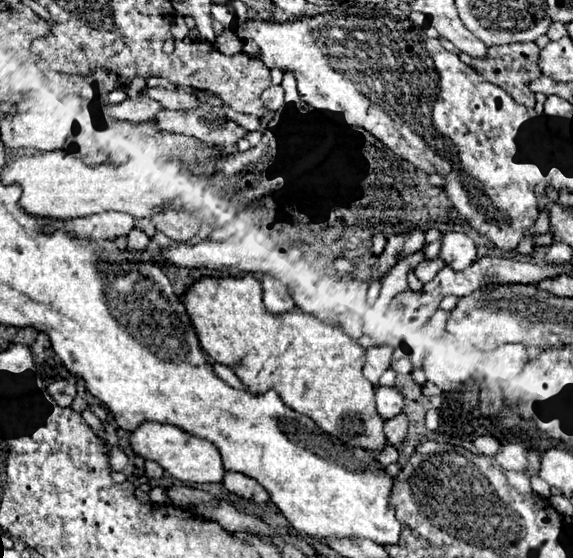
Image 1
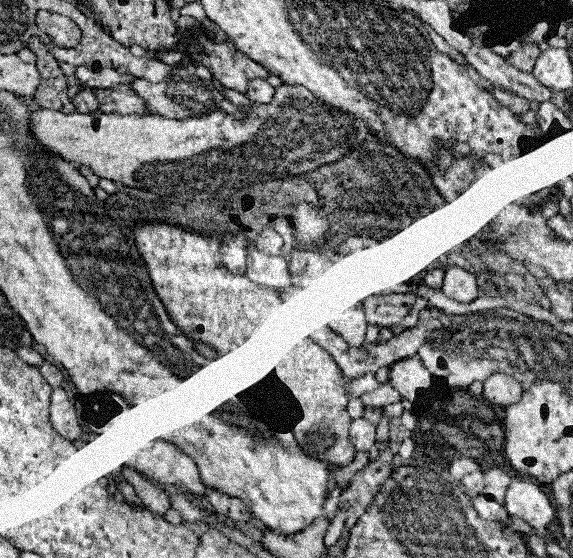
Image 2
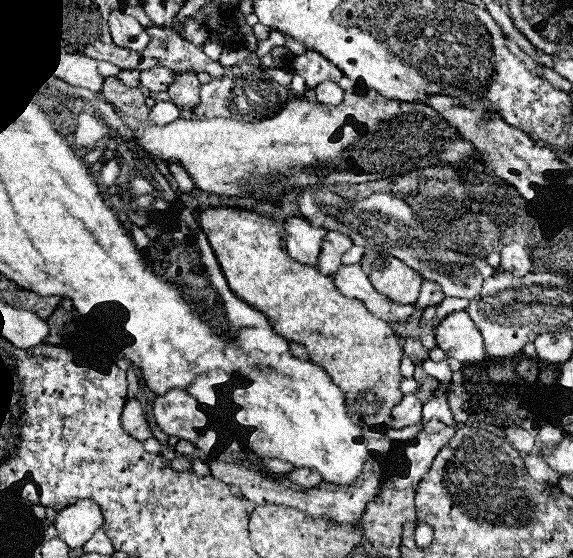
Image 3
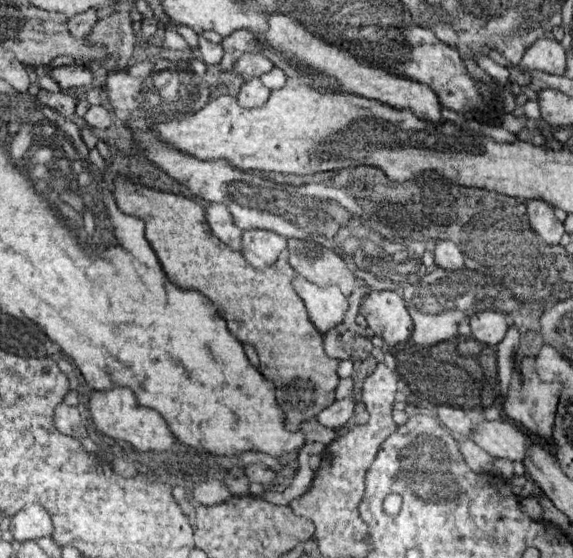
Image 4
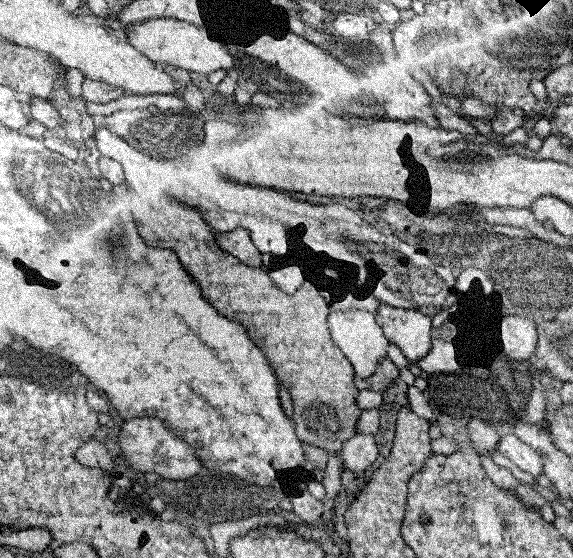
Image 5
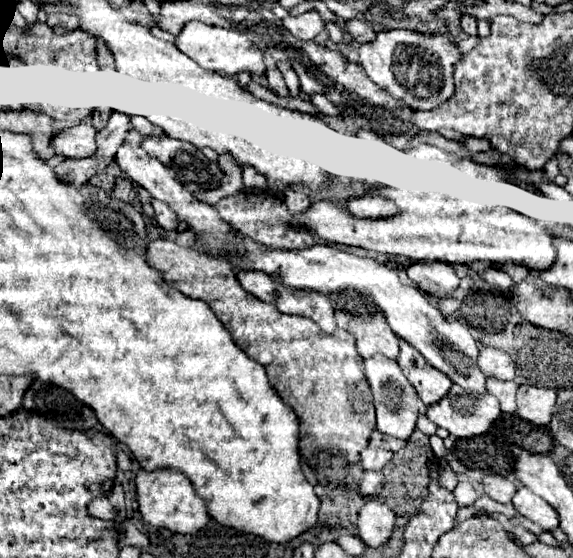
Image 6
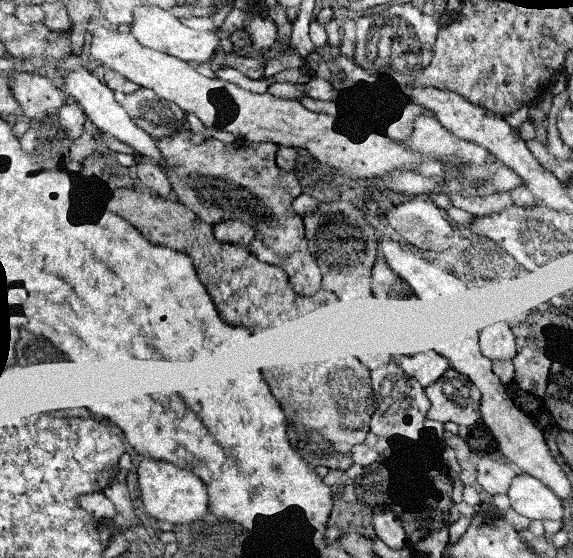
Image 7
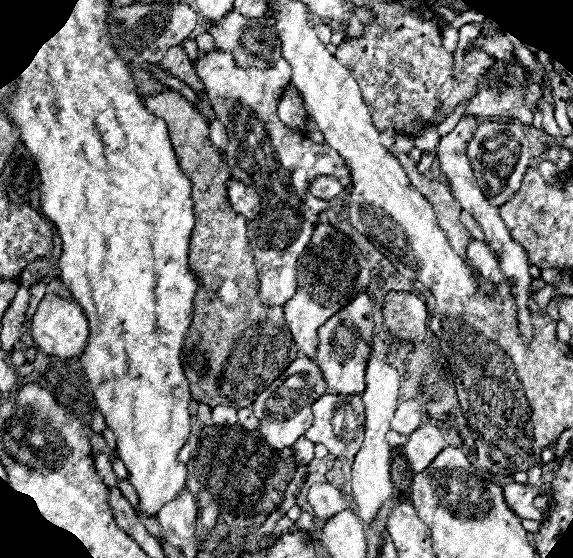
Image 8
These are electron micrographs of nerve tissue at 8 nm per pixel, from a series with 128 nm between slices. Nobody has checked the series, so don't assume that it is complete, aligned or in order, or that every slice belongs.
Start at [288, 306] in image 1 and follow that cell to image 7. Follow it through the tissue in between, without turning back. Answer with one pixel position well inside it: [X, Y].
[235, 232]

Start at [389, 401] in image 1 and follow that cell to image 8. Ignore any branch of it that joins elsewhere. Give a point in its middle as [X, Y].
[210, 516]

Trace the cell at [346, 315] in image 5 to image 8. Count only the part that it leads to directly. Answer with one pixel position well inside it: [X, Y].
[283, 409]

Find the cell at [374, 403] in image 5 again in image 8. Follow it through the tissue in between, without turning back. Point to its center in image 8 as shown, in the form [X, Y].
[224, 416]

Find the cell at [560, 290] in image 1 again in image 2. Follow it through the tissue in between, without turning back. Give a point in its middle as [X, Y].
[562, 300]

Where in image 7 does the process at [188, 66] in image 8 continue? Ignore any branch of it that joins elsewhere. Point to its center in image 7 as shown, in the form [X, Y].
[82, 148]

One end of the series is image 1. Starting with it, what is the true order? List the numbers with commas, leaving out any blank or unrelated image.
1, 2, 3, 4, 5, 6, 7, 8

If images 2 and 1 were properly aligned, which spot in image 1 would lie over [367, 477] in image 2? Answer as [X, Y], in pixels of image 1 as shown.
[393, 460]

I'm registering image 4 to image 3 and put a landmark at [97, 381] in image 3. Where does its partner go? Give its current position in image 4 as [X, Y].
[36, 381]

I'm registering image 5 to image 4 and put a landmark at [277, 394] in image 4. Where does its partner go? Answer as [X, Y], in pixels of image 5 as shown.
[308, 419]

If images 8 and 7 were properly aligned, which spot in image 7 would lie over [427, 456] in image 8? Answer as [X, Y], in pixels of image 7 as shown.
[537, 370]

